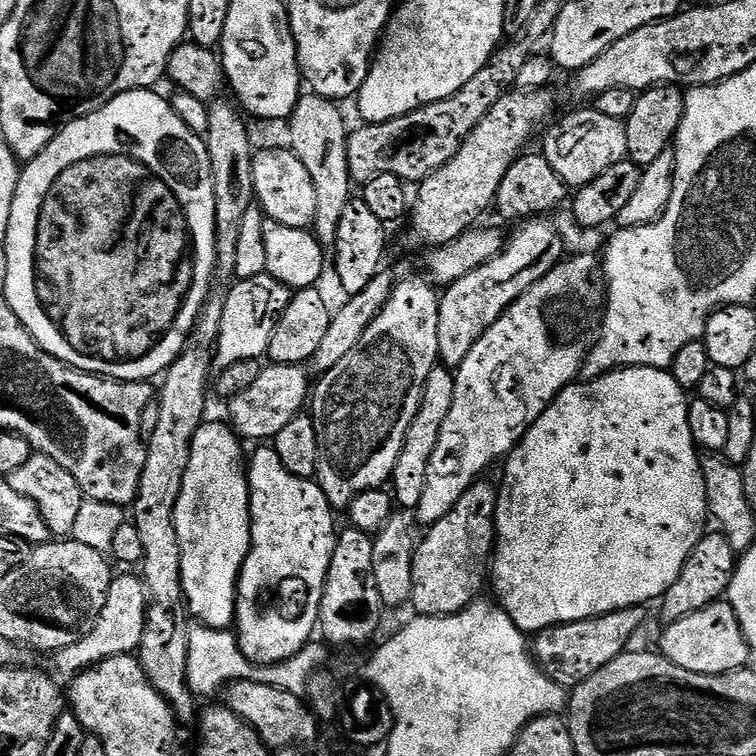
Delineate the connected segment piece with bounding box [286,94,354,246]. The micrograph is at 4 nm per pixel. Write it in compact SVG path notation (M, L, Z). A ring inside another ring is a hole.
M304 94L286 121L290 150L300 159L302 166L306 166L314 182L314 198L318 198L318 206L314 206L310 228L324 246L335 245L342 209L346 207L346 202L353 195L352 188L354 189L352 175L348 173L346 154L349 129L344 128L344 116L336 108L339 107L324 96Z

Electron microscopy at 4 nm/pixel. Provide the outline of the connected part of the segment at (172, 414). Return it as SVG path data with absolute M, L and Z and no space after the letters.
M220 103L208 104L208 125L202 138L210 158L210 174L214 182L216 271L202 310L178 358L169 366L168 371L163 373L164 385L158 388L158 426L154 426L154 434L146 442L146 466L138 482L138 494L130 505L131 523L136 525L138 535L142 538L142 559L139 567L144 568L142 579L144 590L148 594L146 624L142 630L138 659L146 678L152 684L152 689L164 697L177 713L190 711L194 697L188 688L186 674L188 634L182 628L180 632L184 591L180 585L182 550L174 526L176 499L182 488L182 478L190 458L192 439L206 420L204 395L210 392L208 370L211 371L214 366L214 349L218 330L222 324L222 310L226 306L230 281L236 275L242 218L246 218L246 210L254 206L252 191L254 147L252 148L252 140L248 137L248 128L244 125L245 117L235 107L232 109L230 105Z

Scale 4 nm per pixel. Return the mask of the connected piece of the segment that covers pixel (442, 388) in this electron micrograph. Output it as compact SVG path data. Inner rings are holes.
M443 366L432 368L430 378L426 378L418 414L414 414L414 422L410 422L410 430L406 430L406 438L402 442L402 454L398 454L398 462L394 466L390 481L390 491L395 503L401 509L414 510L418 502L422 502L422 489L426 486L426 469L430 467L434 446L438 446L438 434L442 434L442 422L446 422L446 414L450 414L450 406L454 406L455 385L453 369Z

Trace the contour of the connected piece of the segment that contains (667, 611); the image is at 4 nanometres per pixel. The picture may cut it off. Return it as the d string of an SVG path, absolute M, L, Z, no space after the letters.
M713 530L702 537L698 546L694 546L690 558L686 558L682 574L678 574L674 586L670 586L670 590L666 590L658 601L660 616L664 622L681 620L702 610L708 604L717 603L728 591L737 559L737 552L732 549L723 532Z

